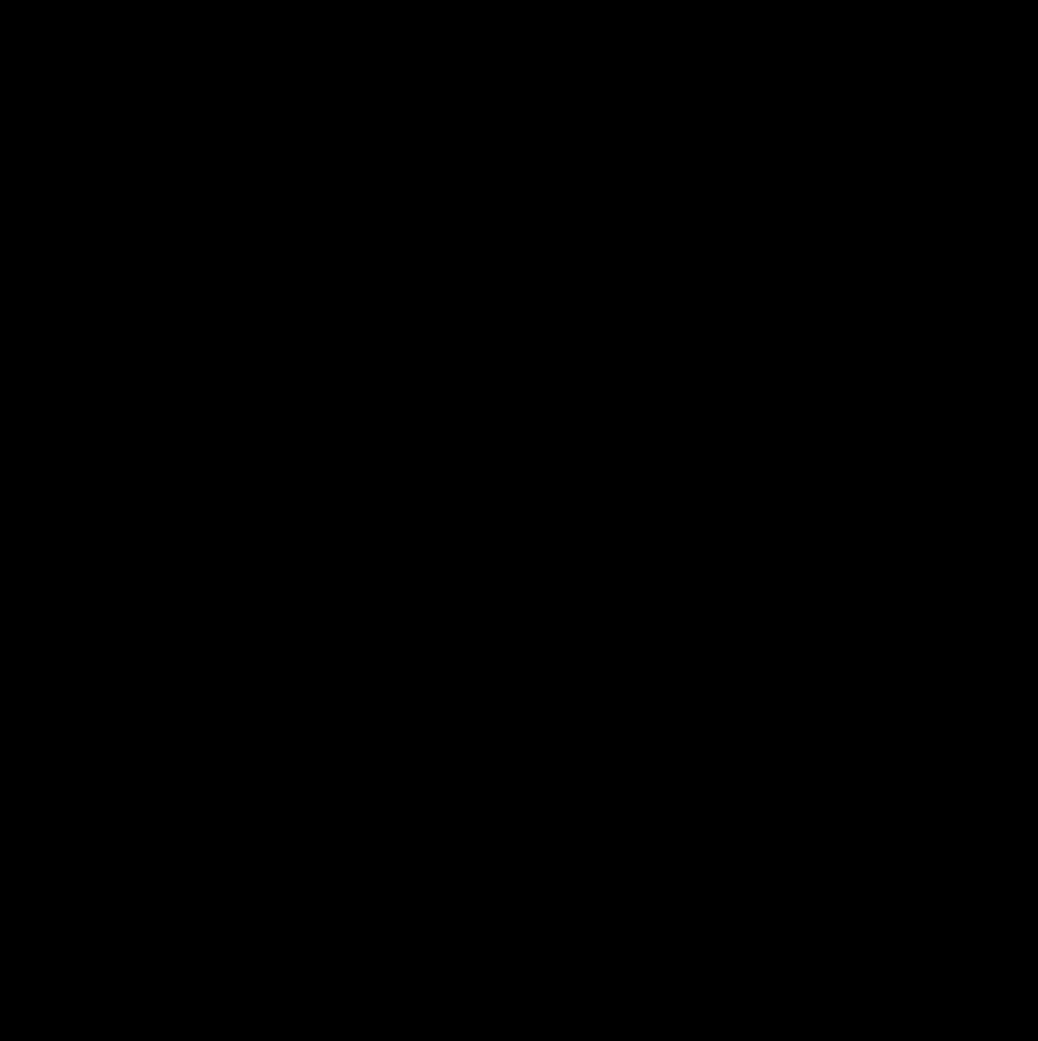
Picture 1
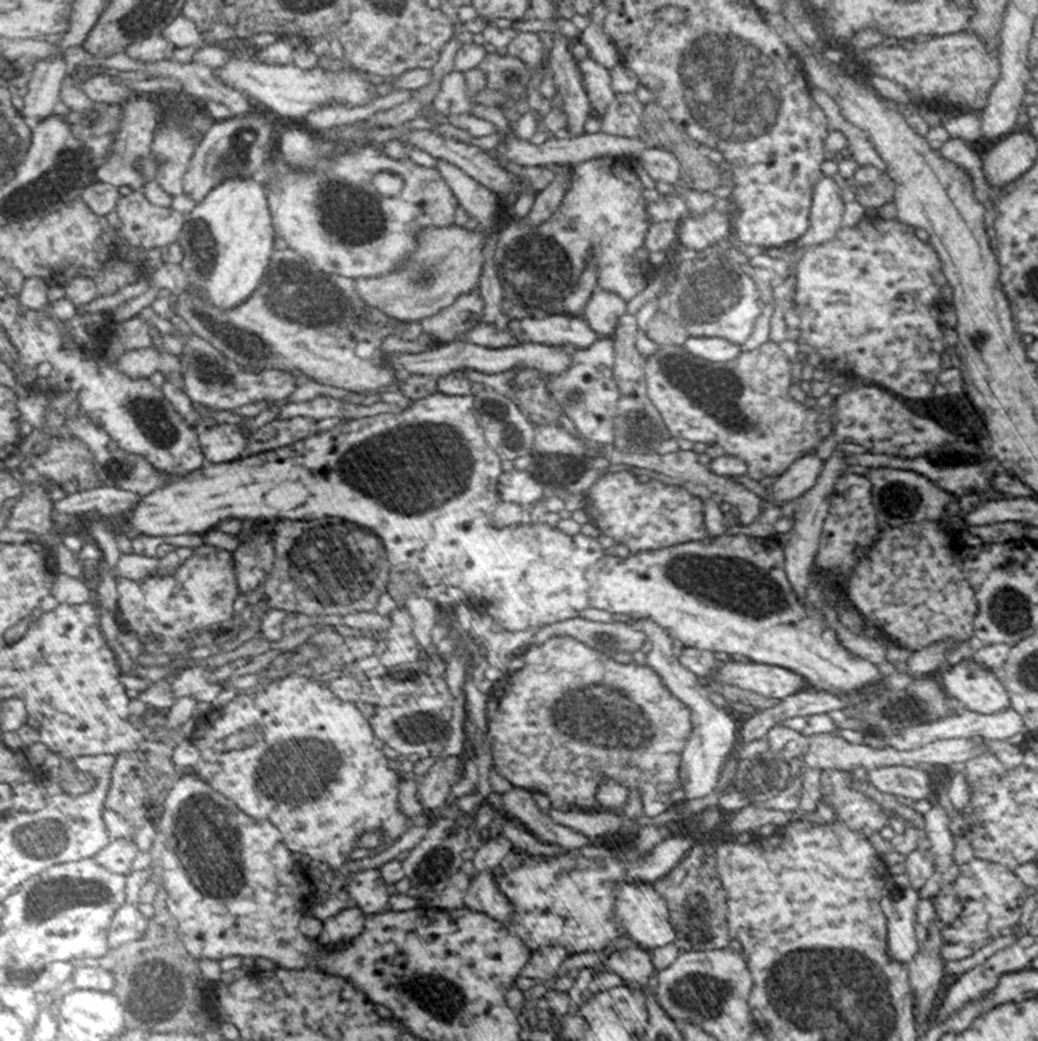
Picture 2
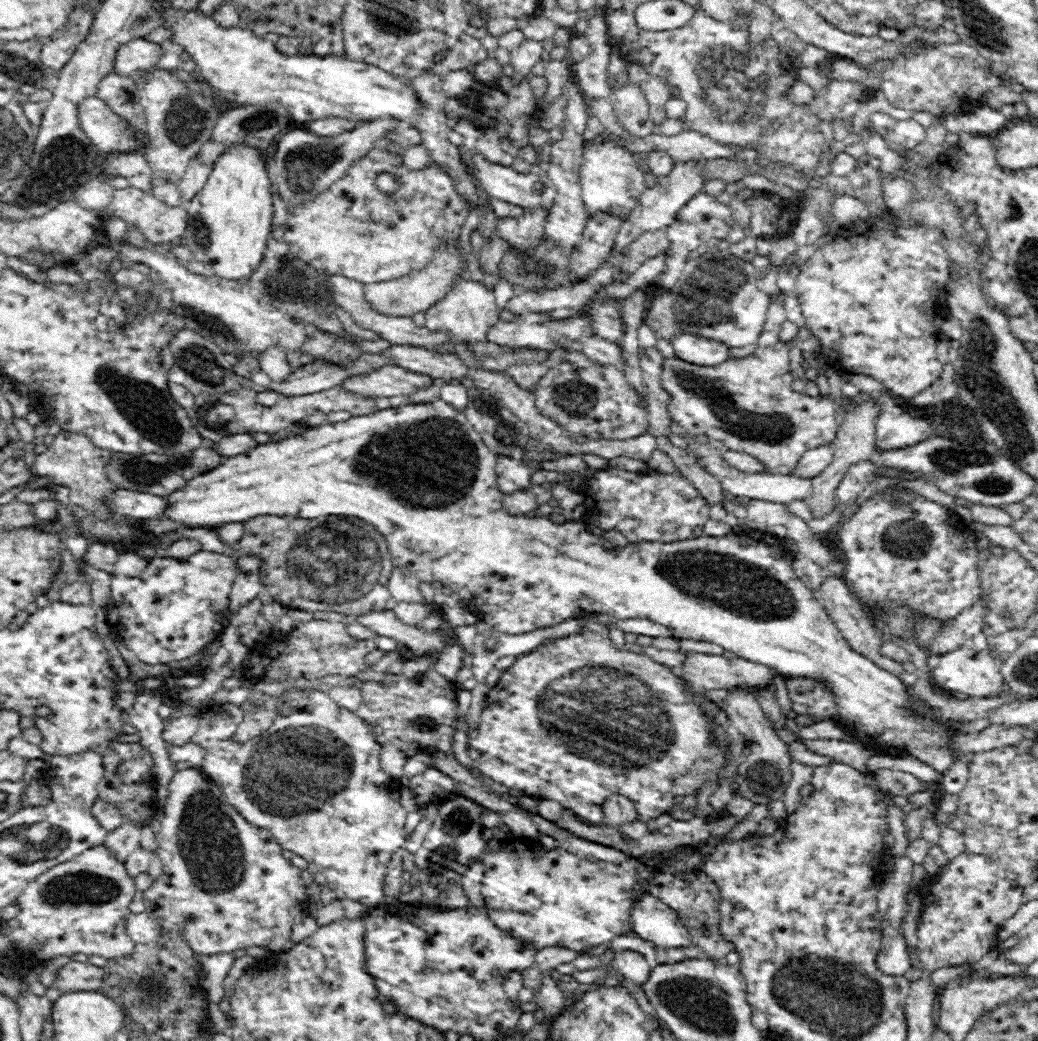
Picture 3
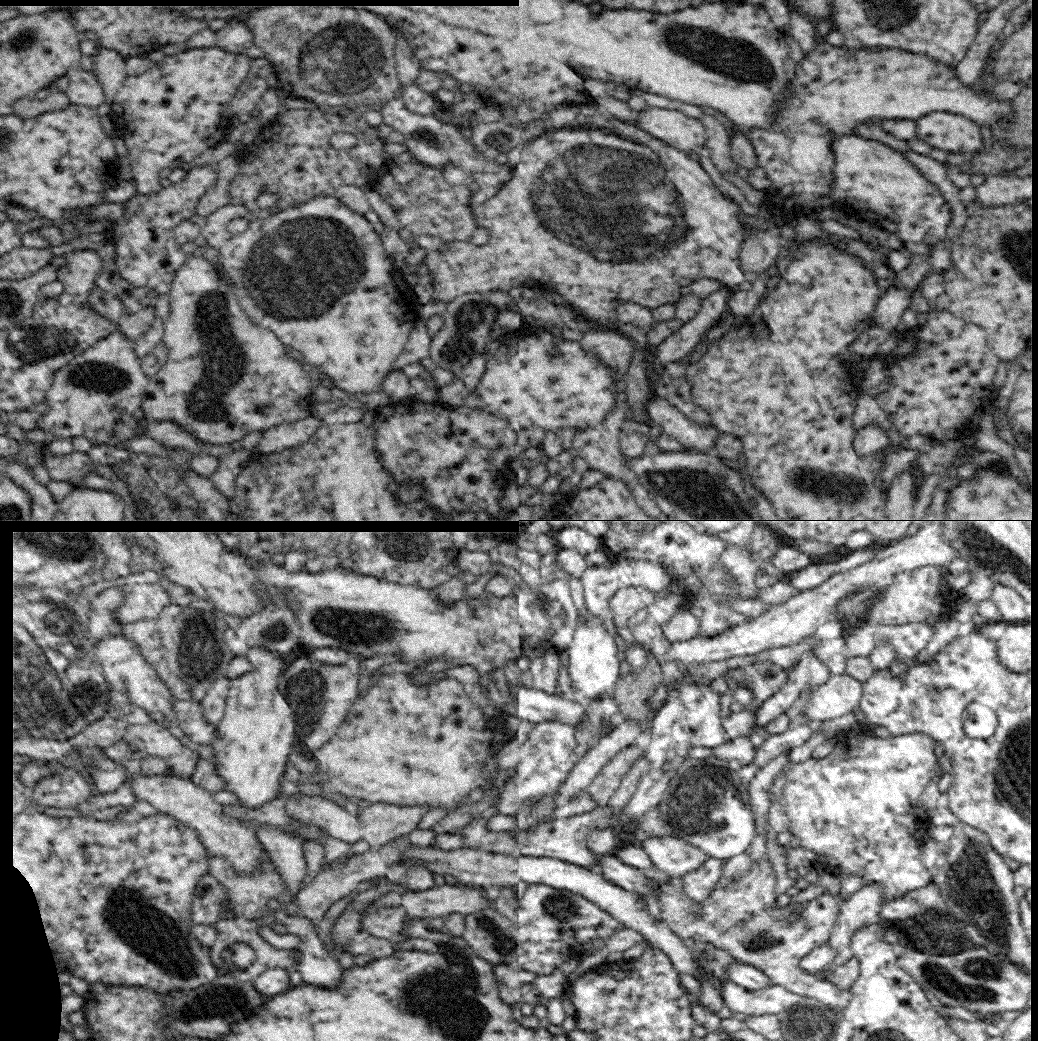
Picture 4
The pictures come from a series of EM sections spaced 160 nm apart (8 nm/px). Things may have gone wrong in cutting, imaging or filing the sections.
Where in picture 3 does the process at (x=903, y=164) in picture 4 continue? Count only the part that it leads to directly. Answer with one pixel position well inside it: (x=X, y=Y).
(x=419, y=473)

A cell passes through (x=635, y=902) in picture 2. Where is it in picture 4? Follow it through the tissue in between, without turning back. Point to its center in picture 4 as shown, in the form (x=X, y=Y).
(x=694, y=437)

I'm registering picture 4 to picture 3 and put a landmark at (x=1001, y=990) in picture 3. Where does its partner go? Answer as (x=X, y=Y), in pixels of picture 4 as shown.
(x=987, y=458)

